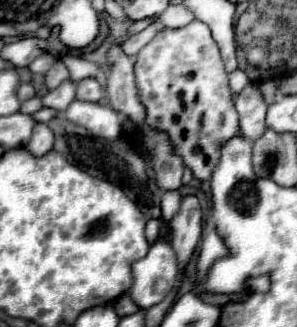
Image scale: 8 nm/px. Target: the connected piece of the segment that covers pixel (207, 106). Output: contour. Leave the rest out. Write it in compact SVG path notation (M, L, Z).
M191 21L189 25L179 29L161 29L153 37L153 41L139 51L135 63L135 77L137 77L139 97L147 107L147 125L153 129L163 129L163 131L167 129L173 135L169 137L169 141L183 157L185 165L193 169L193 175L203 181L209 179L213 167L219 161L219 145L239 133L237 111L233 109L231 91L227 87L229 81L227 71L223 67L219 47L209 27L201 21Z

